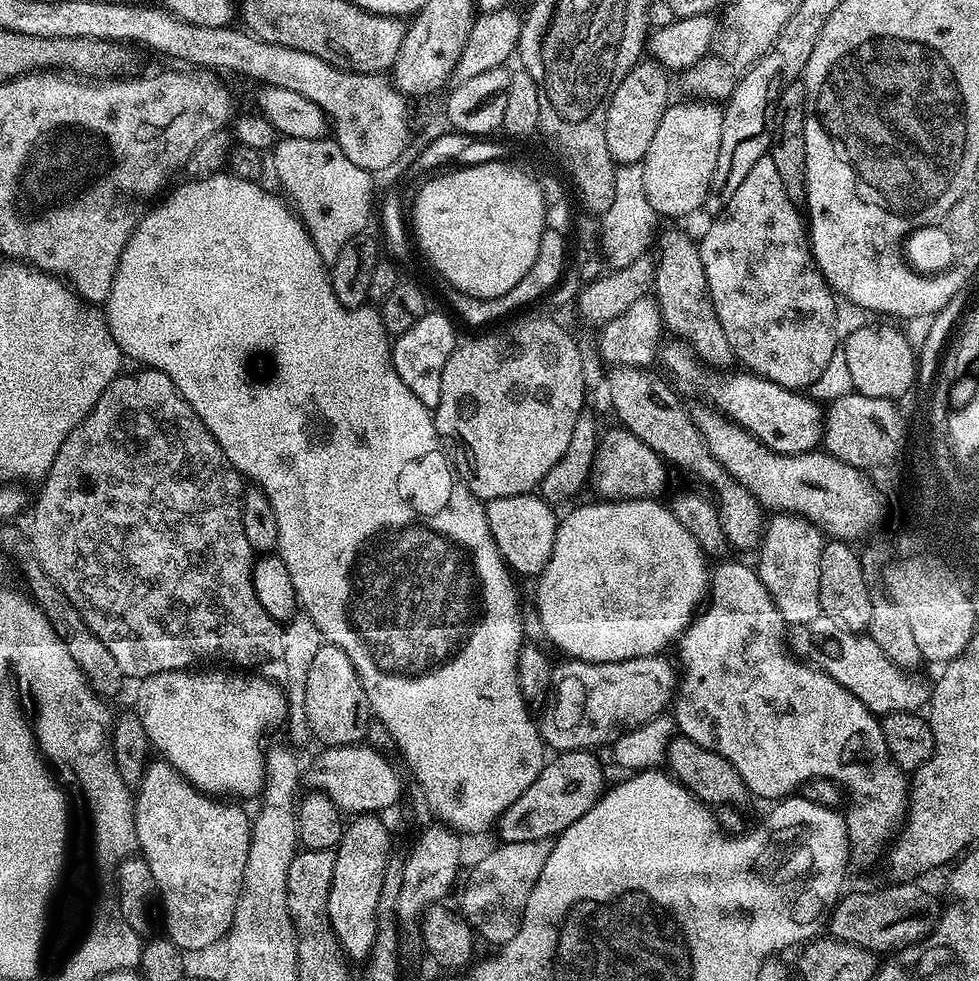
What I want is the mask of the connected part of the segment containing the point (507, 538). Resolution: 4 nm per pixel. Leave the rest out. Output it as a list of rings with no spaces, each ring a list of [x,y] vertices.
[[[527,492],[510,498],[496,498],[487,501],[484,509],[490,534],[498,546],[504,563],[517,577],[539,577],[554,550],[554,538],[558,523],[558,512],[539,495]]]

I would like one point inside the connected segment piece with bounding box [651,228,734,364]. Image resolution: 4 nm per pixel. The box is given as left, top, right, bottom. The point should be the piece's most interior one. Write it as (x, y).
(680, 287)

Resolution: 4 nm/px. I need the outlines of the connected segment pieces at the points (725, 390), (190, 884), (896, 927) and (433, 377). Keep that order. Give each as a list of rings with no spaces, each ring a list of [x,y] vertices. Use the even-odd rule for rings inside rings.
[[[747,370],[732,372],[729,376],[720,376],[708,388],[708,396],[717,404],[715,407],[732,423],[744,428],[755,440],[765,447],[787,456],[796,456],[800,452],[811,452],[821,443],[824,429],[824,415],[819,403],[800,390],[783,388],[774,382],[765,380]]]
[[[156,758],[144,769],[144,776],[140,779],[138,787],[134,792],[136,802],[136,843],[139,855],[143,856],[145,862],[150,866],[150,874],[155,891],[158,893],[158,900],[164,903],[164,928],[167,939],[173,940],[185,953],[200,952],[203,948],[208,948],[211,944],[216,944],[225,939],[228,931],[232,928],[234,910],[238,906],[238,898],[242,890],[244,881],[244,871],[246,870],[246,854],[250,854],[250,838],[252,837],[252,825],[250,816],[239,808],[239,803],[229,802],[224,798],[217,798],[215,795],[201,792],[185,776],[181,774],[173,764],[169,764],[164,758]]]
[[[892,884],[877,892],[850,892],[836,901],[826,928],[832,931],[829,932],[831,939],[853,944],[867,952],[891,954],[925,940],[935,928],[942,911],[941,905],[936,905],[935,898],[920,884]],[[848,916],[852,919],[852,928],[848,925]]]
[[[430,310],[418,318],[418,322],[414,322],[406,334],[392,340],[392,365],[394,370],[398,370],[398,378],[406,382],[406,387],[414,393],[418,402],[422,402],[422,406],[433,410],[442,398],[442,370],[446,370],[446,362],[458,343],[456,328],[452,325],[453,317],[448,316]]]

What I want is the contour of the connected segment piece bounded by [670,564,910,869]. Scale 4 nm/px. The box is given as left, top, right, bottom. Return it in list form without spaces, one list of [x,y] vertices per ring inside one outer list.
[[[720,564],[711,569],[706,603],[678,640],[684,674],[682,670],[670,708],[675,727],[679,735],[698,742],[698,746],[722,754],[742,774],[742,782],[746,782],[753,797],[779,802],[803,789],[809,780],[833,780],[841,789],[850,794],[852,791],[857,804],[846,812],[848,859],[853,869],[868,868],[905,827],[910,812],[909,781],[892,761],[883,723],[850,690],[793,655],[785,633],[780,633],[779,623],[760,624],[756,632],[744,632],[744,604],[768,606],[771,602],[772,595],[762,586],[755,567]]]

